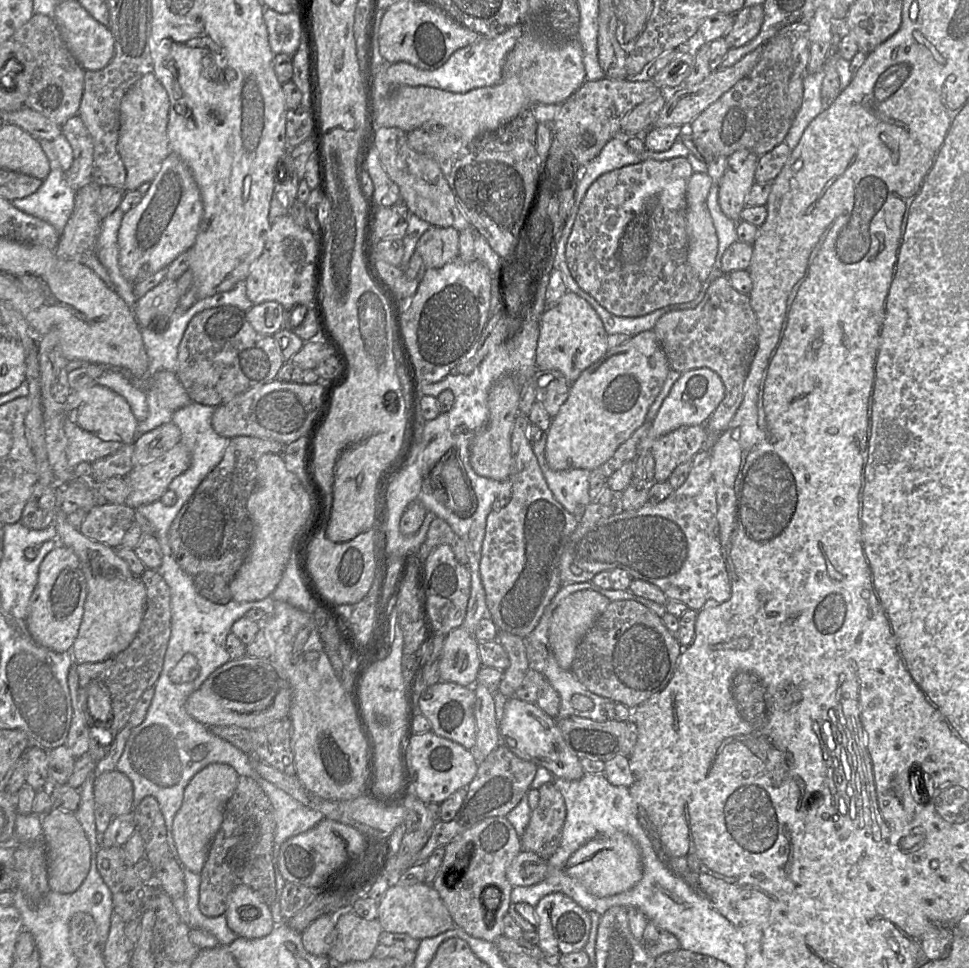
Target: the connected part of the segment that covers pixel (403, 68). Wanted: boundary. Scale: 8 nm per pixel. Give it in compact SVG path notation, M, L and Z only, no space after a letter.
M517 24L495 37L479 36L472 44L456 50L435 70L419 69L406 62L393 63L386 71L387 77L393 87L427 86L452 93L466 93L476 88L493 86L500 82L506 56L522 34L523 25Z

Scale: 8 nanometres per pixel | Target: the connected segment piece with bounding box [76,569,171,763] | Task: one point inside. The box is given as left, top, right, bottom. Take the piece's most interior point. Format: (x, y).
(127, 675)

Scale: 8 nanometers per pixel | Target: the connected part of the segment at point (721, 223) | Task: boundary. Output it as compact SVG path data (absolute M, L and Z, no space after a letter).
M712 184L708 197L707 207L713 220L718 239L718 251L714 262L715 269L722 269L721 260L725 250L738 240L737 222L728 218L722 211L718 202L719 186Z

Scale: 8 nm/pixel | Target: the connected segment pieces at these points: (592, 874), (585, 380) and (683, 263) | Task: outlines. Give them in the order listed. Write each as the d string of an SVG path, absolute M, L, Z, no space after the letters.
M625 833L601 835L582 845L570 856L565 865L565 872L593 896L619 894L634 887L642 878L640 850L637 843Z
M653 330L632 336L623 344L608 349L596 363L585 369L570 385L570 393L552 418L547 431L545 456L548 466L555 471L571 469L594 470L609 460L617 448L645 421L649 407L661 391L670 366Z
M685 157L645 160L606 172L588 188L566 243L565 258L578 286L615 316L640 317L696 298L702 283L688 263L686 187L693 174Z

